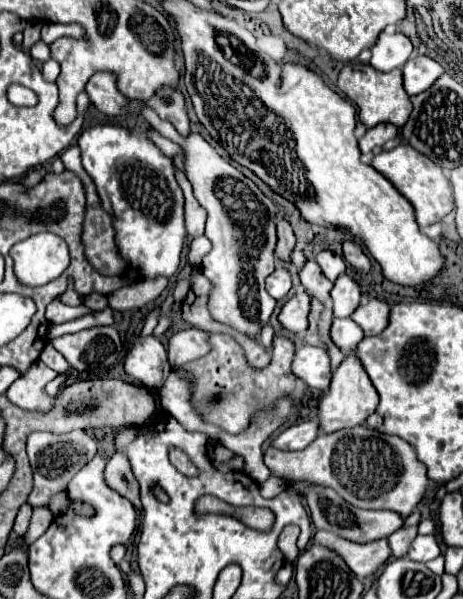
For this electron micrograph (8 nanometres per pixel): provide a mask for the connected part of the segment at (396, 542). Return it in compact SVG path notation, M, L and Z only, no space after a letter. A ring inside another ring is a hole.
M401 526L389 536L389 546L393 550L393 558L407 556L413 540L417 538L417 526Z

